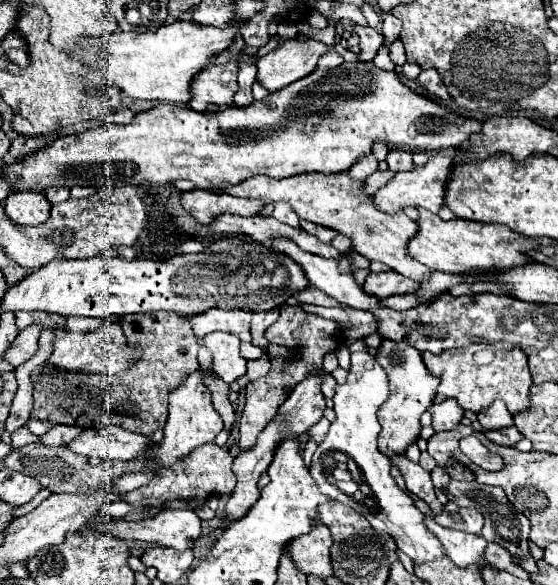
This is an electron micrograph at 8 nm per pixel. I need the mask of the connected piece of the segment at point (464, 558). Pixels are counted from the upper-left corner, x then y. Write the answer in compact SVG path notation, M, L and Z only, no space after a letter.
M427 517L427 527L439 537L449 559L457 567L469 567L469 565L477 565L479 569L491 567L489 563L483 563L483 555L485 555L485 547L487 547L487 541L483 541L483 537L461 533L455 529L445 529L445 527L437 525L433 521L433 517Z

